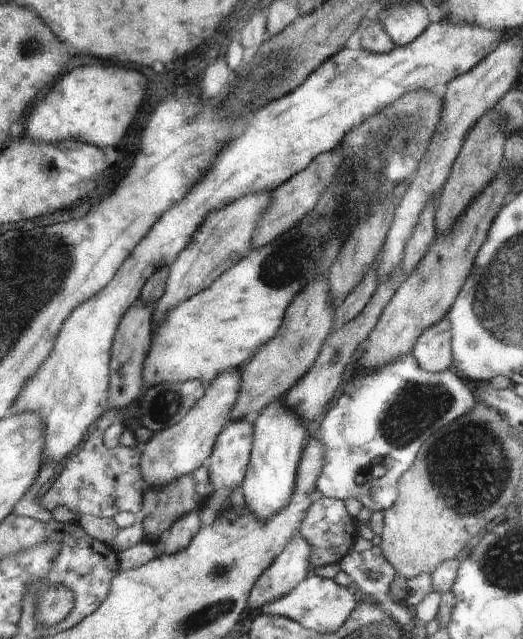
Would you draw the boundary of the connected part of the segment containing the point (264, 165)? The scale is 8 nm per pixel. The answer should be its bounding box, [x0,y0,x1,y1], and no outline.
[18,18,503,464]

